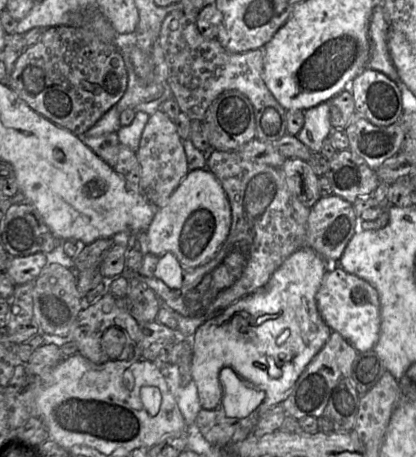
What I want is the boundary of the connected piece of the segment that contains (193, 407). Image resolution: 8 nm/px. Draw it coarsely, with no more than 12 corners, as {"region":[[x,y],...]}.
{"region":[[166,365],[168,389],[187,425],[202,409],[192,380],[181,386],[178,365]]}

